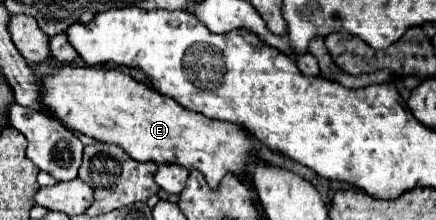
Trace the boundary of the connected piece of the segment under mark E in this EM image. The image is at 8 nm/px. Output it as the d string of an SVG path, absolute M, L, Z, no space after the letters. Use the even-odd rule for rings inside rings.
M60 66L54 76L42 78L40 86L42 86L44 106L48 110L52 110L54 116L60 118L60 122L66 128L78 130L100 142L116 144L116 146L124 148L124 152L130 154L136 162L154 162L158 166L178 164L178 166L184 166L186 170L198 170L198 172L202 172L202 176L206 178L206 182L212 190L218 190L218 186L226 174L232 174L236 178L244 176L250 158L256 156L256 152L258 152L244 126L212 120L198 112L188 112L176 100L158 94L148 84L136 82L134 78L122 74L120 70Z

